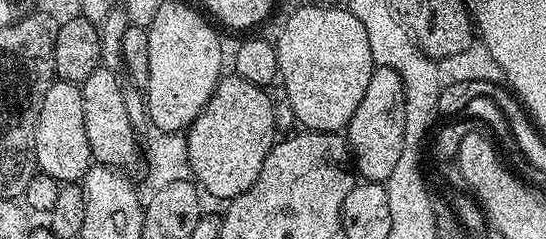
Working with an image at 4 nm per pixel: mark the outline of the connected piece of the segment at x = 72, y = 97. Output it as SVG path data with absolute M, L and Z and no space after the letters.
M56 78L49 90L45 90L37 118L35 153L38 171L63 184L82 181L93 166L89 137L85 134L85 105L81 103L80 85Z

